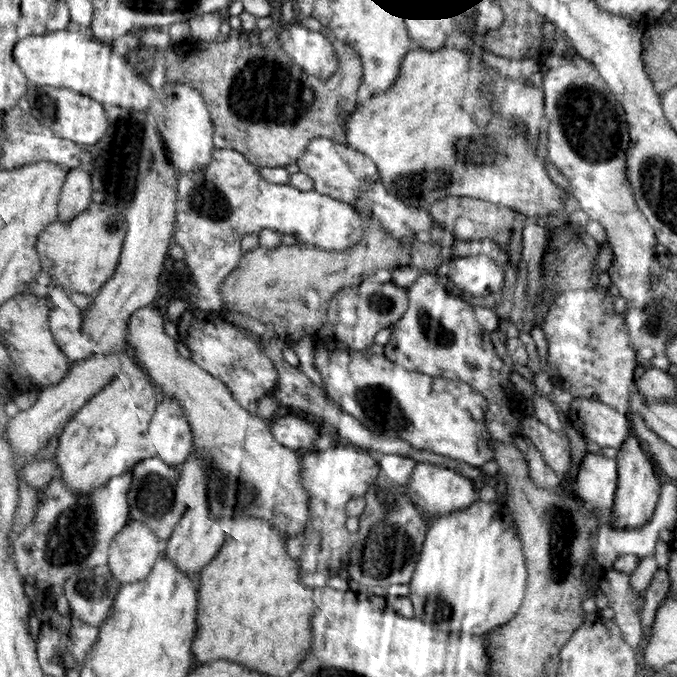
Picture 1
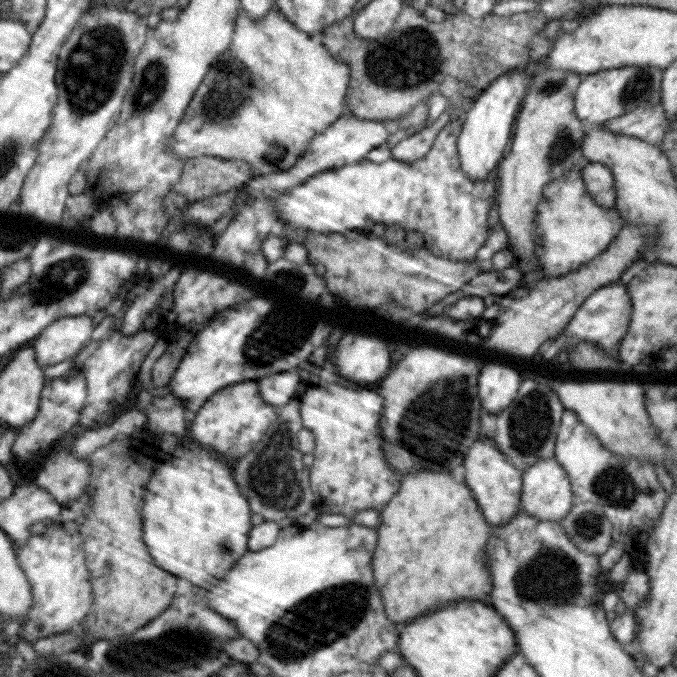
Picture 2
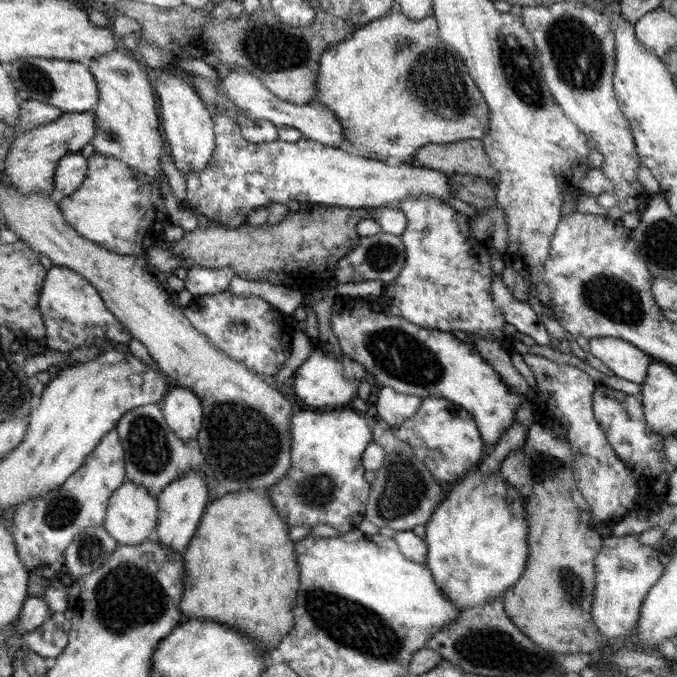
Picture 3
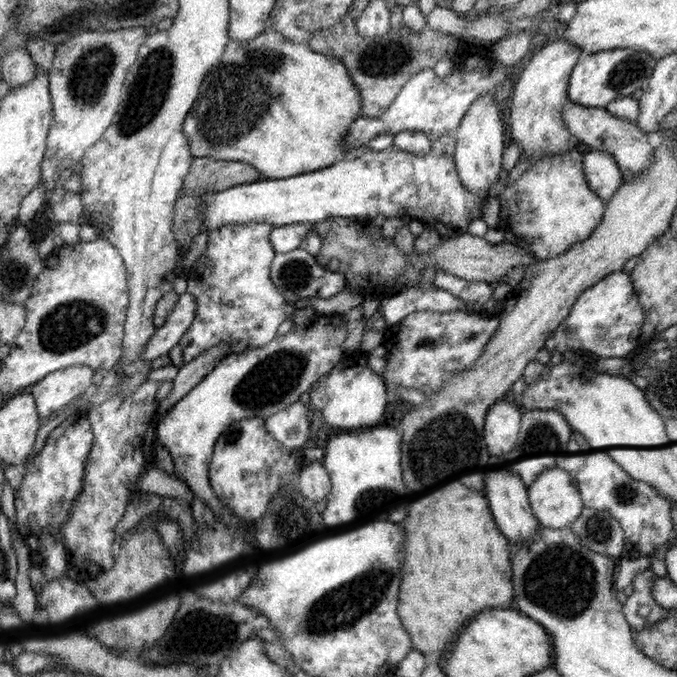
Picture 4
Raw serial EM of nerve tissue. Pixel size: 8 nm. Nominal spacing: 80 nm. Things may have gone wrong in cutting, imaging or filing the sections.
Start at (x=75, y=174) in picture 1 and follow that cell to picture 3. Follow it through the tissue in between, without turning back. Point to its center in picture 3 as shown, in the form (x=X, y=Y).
(x=71, y=171)

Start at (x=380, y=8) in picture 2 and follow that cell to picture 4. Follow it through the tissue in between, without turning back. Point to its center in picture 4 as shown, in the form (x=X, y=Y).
(x=373, y=22)

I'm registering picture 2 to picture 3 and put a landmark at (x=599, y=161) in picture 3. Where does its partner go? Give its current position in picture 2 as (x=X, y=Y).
(x=72, y=183)

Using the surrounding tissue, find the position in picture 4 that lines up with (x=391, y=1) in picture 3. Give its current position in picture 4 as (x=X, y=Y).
(x=267, y=15)

